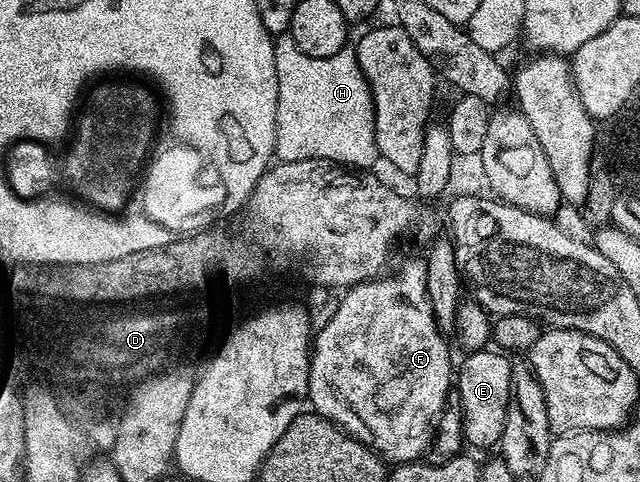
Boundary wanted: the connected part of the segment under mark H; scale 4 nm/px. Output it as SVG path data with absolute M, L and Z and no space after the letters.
M290 33L274 39L277 64L277 136L275 158L280 162L306 158L324 158L347 168L371 168L379 158L375 147L375 109L371 99L371 85L359 67L354 49L338 50L333 56L310 58L297 48Z

